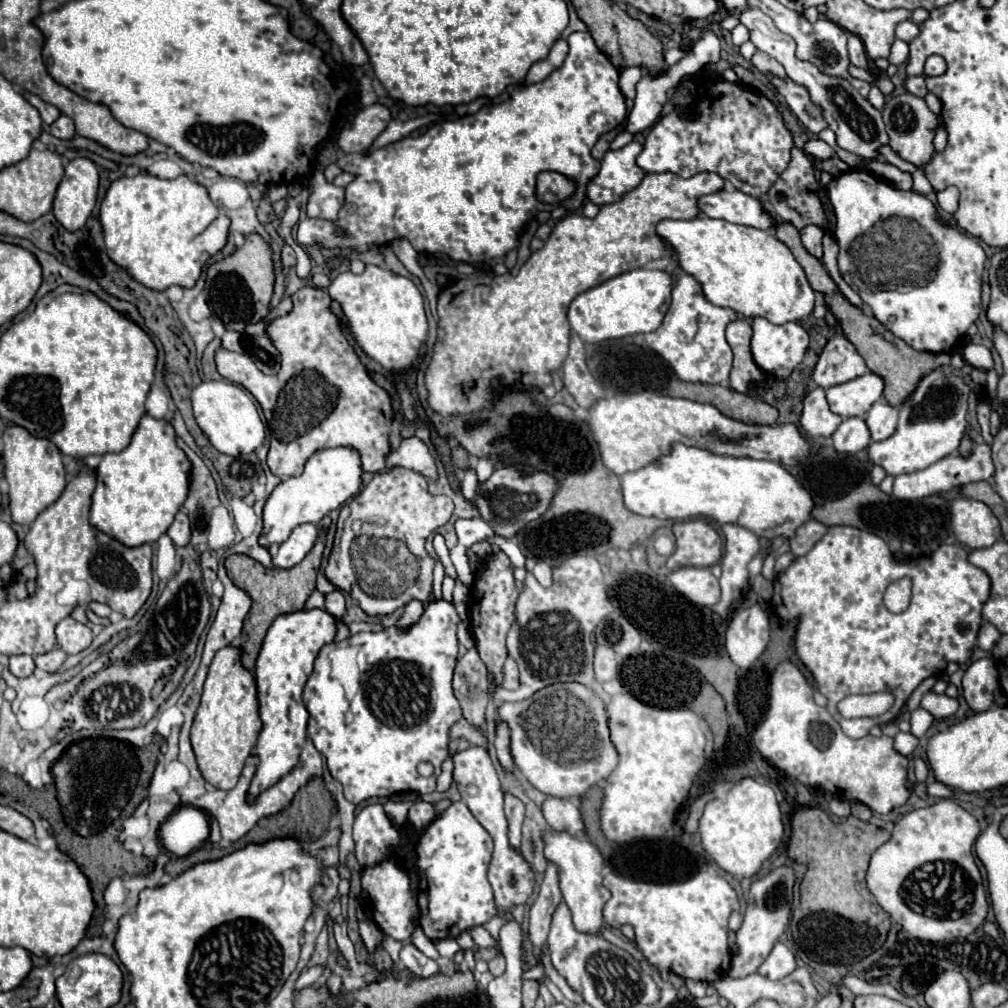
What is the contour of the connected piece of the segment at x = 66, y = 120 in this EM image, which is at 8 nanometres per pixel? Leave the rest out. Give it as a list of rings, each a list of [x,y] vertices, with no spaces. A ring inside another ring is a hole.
[[[64,113],[48,127],[48,131],[50,131],[54,137],[58,137],[58,139],[72,139],[72,135],[76,133],[72,119],[70,119],[68,115],[64,115]]]

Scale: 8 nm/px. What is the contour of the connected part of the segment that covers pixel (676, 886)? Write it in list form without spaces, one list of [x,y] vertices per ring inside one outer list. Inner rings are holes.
[[[700,871],[694,879],[682,883],[644,883],[626,879],[618,873],[608,873],[604,875],[604,887],[612,893],[612,899],[604,907],[606,925],[614,929],[632,925],[636,931],[636,945],[652,965],[670,969],[670,973],[682,979],[698,979],[708,983],[722,979],[728,973],[732,963],[728,947],[728,917],[738,909],[738,895],[724,877]]]

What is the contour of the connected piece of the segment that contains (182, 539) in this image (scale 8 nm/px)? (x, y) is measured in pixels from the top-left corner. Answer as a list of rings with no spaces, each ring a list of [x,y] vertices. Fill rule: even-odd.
[[[180,509],[176,513],[174,523],[168,529],[168,535],[174,541],[174,545],[178,545],[178,547],[184,547],[184,545],[190,543],[190,535],[192,535],[192,531],[190,531],[190,519],[188,519],[188,515],[186,515],[184,509]]]

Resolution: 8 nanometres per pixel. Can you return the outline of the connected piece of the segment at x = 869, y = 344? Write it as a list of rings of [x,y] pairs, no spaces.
[[[780,223],[776,227],[776,237],[786,243],[790,247],[790,251],[794,253],[796,261],[804,267],[806,275],[808,275],[808,281],[812,285],[812,289],[816,291],[822,291],[826,295],[826,303],[830,307],[830,311],[836,315],[836,321],[838,325],[842,327],[844,335],[848,335],[848,339],[858,347],[858,353],[862,355],[862,359],[866,361],[868,369],[876,375],[880,375],[886,383],[886,389],[884,389],[884,397],[888,399],[888,403],[892,405],[900,405],[910,393],[912,393],[912,387],[916,387],[916,379],[920,379],[920,375],[926,375],[928,371],[940,367],[940,365],[948,365],[950,363],[950,355],[948,353],[930,353],[930,351],[916,351],[912,349],[910,345],[906,345],[902,339],[894,337],[882,323],[876,321],[874,315],[866,315],[864,311],[852,307],[844,297],[838,295],[836,291],[836,285],[834,281],[828,277],[826,269],[820,265],[820,261],[816,257],[812,257],[800,243],[800,235],[798,231],[790,225],[790,223]]]

